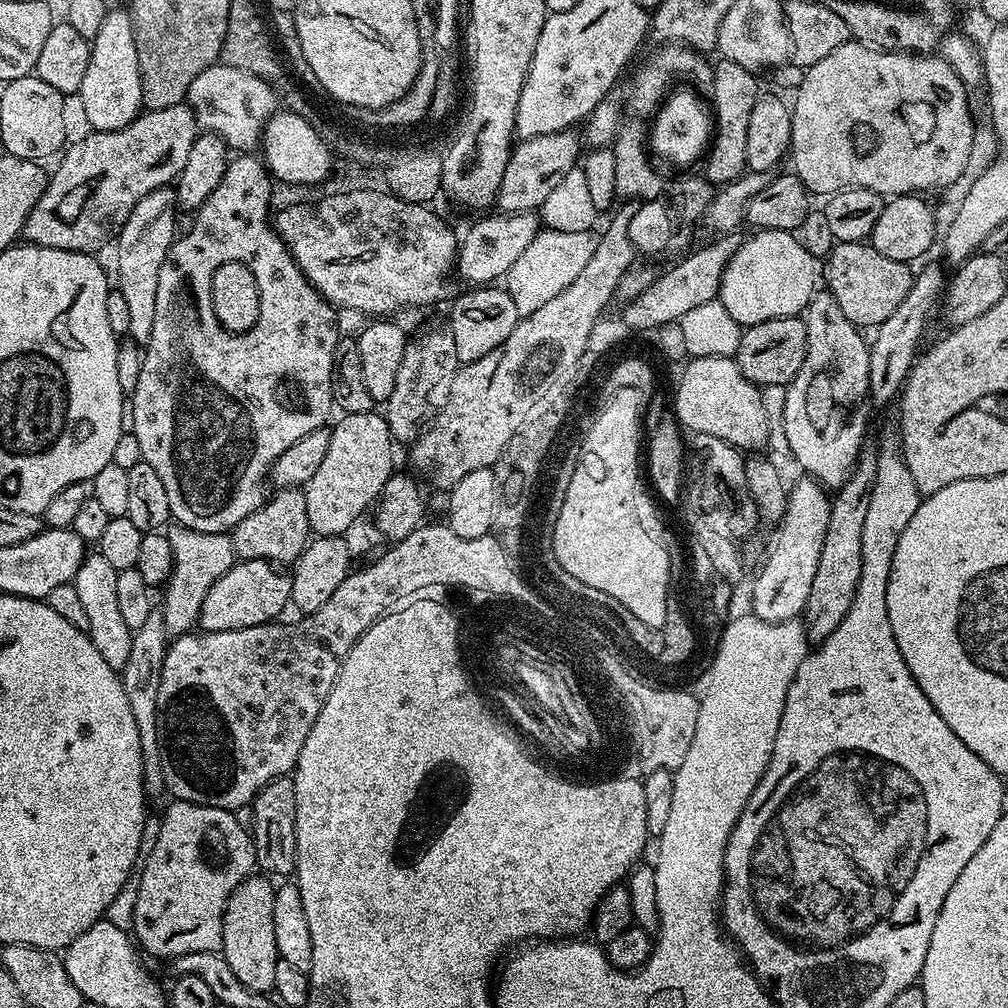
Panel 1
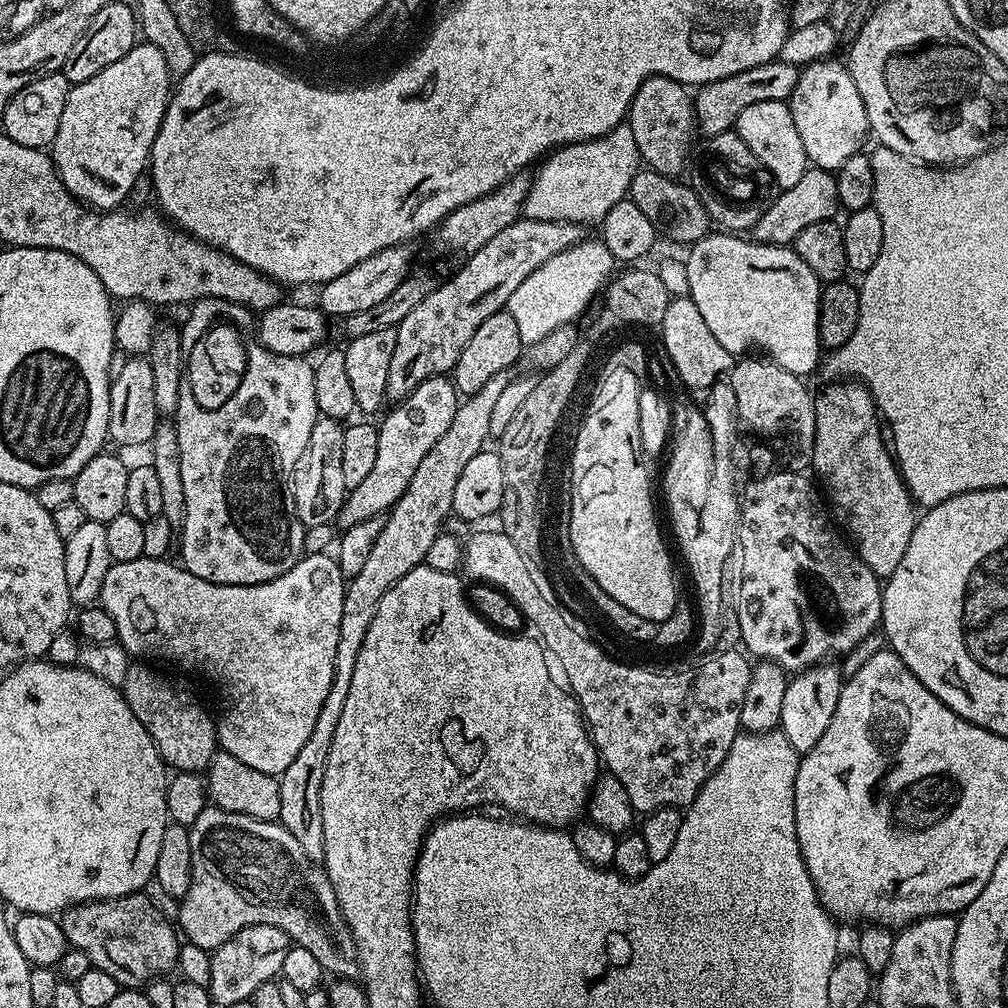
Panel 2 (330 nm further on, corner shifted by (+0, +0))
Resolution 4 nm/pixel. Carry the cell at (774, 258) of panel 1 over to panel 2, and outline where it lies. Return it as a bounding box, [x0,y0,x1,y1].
[684,230,822,378]

